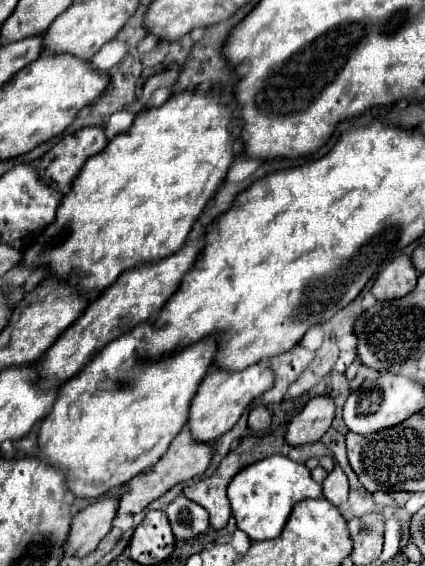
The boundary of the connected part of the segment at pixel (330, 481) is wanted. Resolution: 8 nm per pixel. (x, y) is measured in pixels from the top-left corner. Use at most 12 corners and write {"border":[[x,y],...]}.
{"border":[[335,468],[323,480],[323,498],[335,506],[347,502],[347,474]]}

